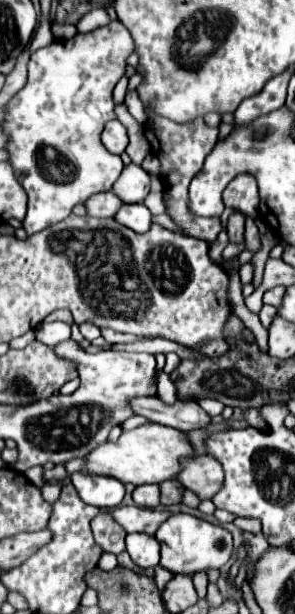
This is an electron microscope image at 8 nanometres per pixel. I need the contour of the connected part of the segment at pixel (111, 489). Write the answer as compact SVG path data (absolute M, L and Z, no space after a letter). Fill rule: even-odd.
M79 471L71 475L71 483L75 485L79 497L95 507L113 509L125 497L125 485L117 479L107 479L105 475L83 475Z

